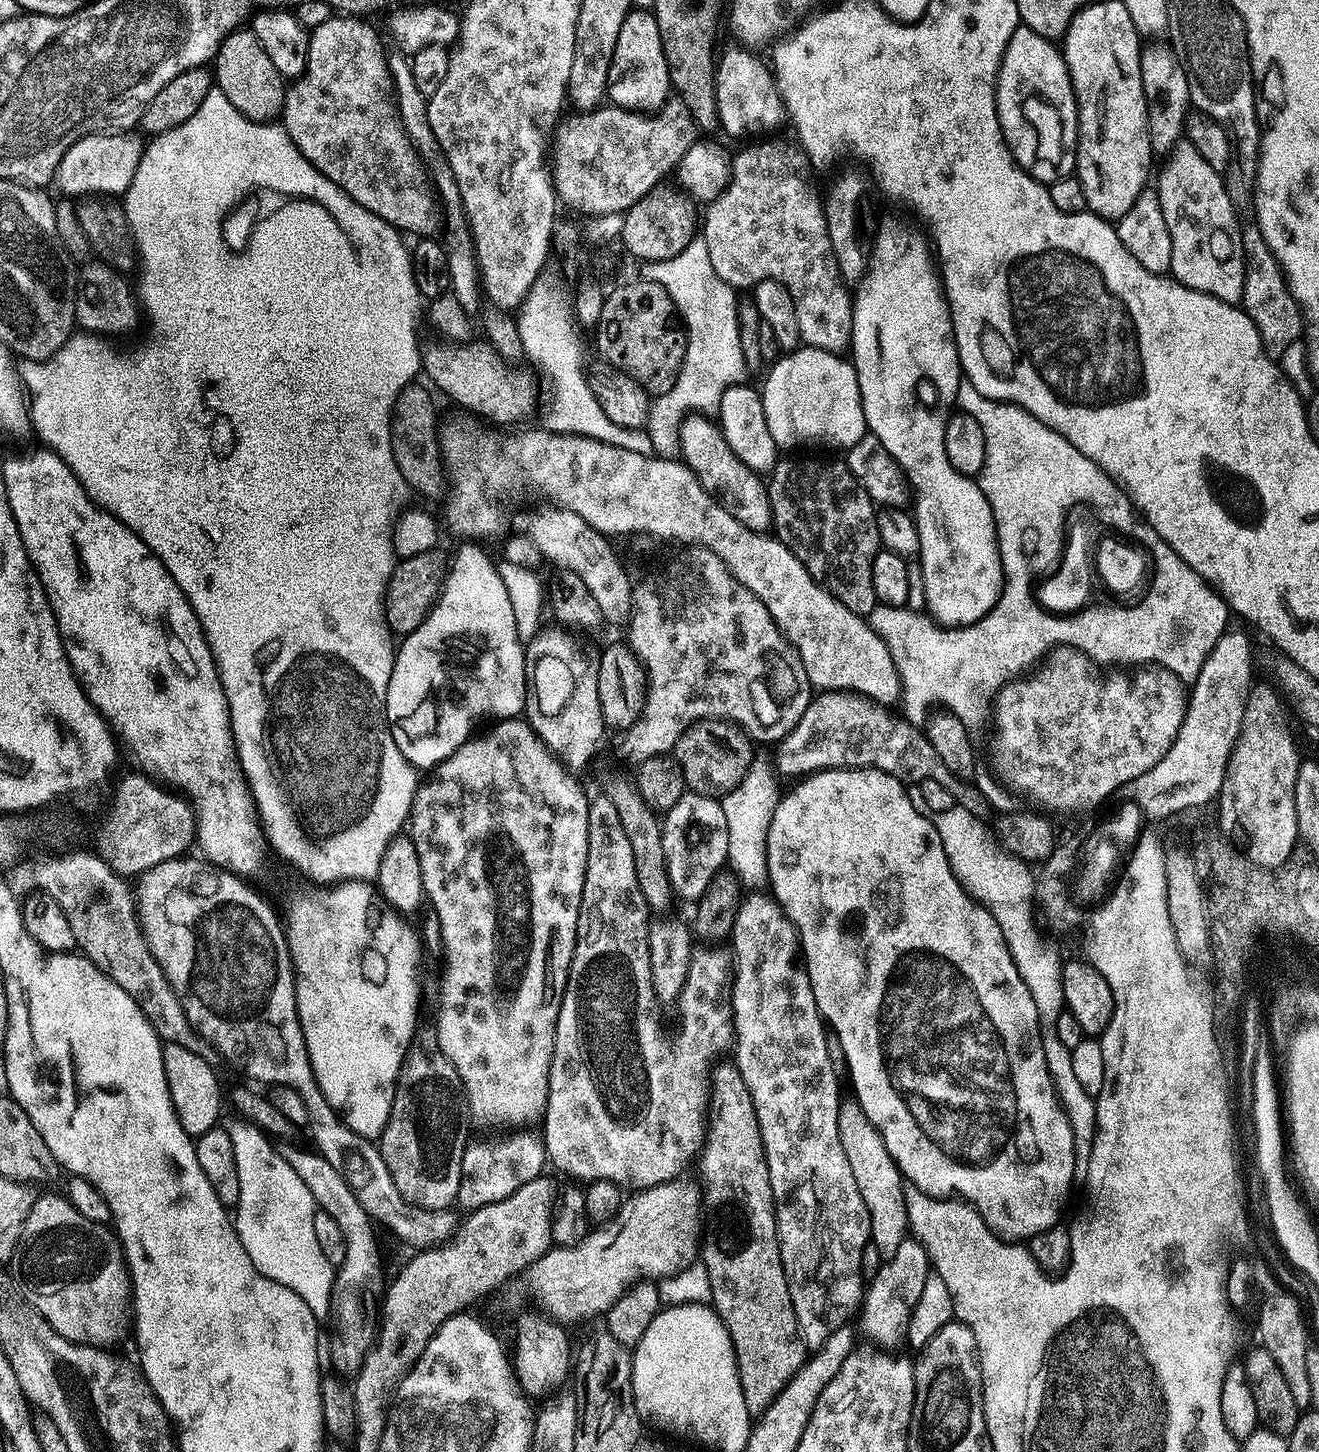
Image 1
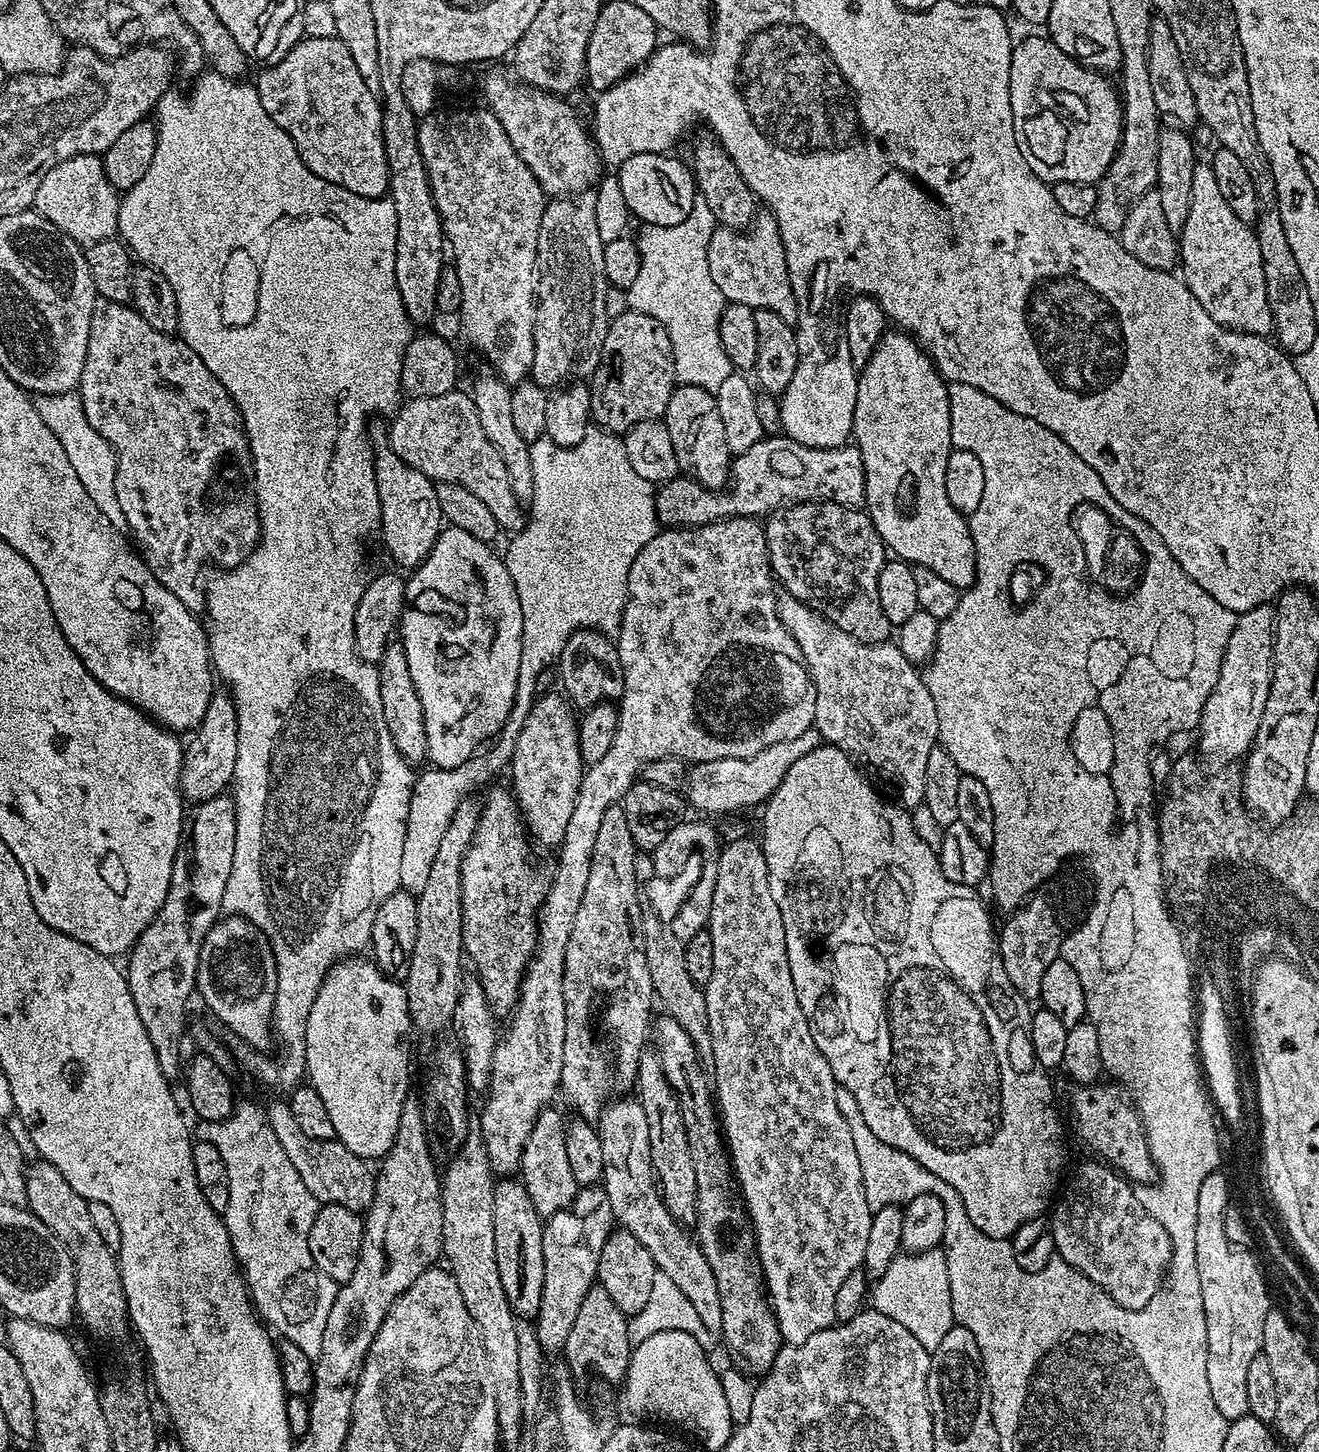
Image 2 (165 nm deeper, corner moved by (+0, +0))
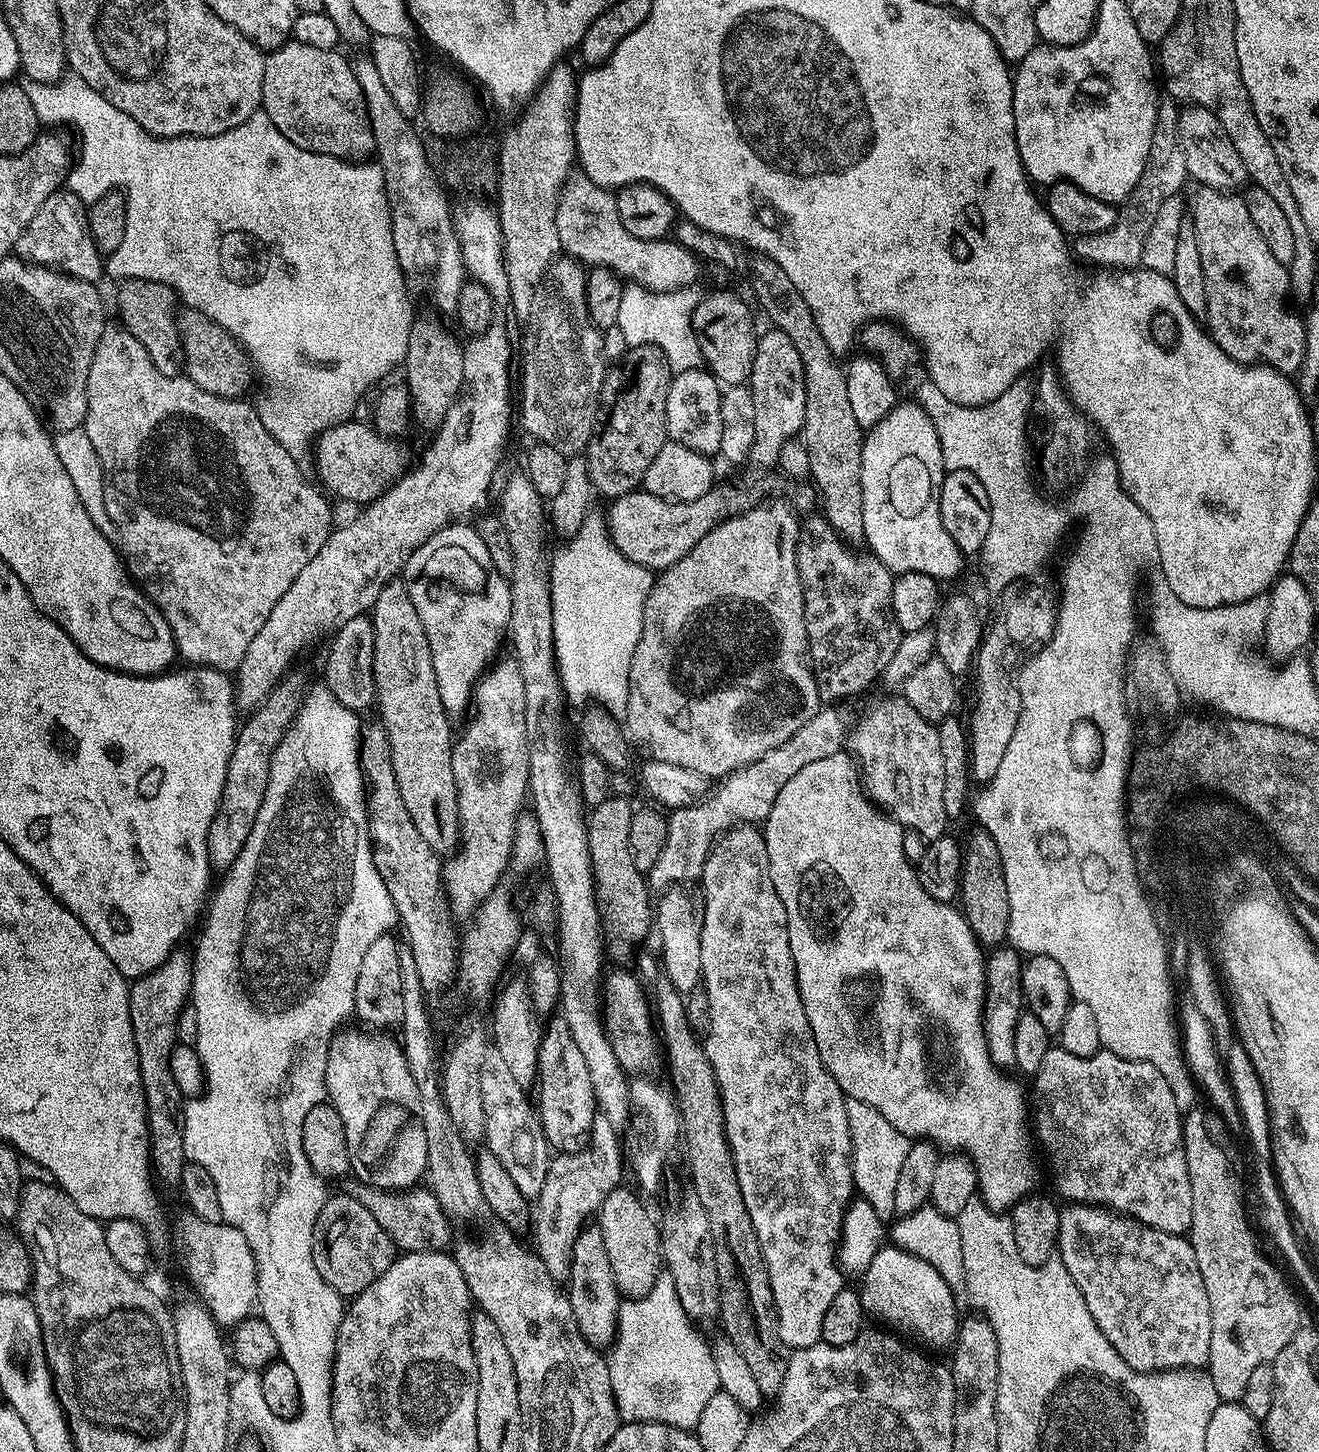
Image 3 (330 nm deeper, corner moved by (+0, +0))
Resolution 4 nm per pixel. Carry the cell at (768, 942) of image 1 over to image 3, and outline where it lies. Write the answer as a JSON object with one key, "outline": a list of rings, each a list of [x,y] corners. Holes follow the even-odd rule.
{"outline":[[[738,823],[735,827],[729,828],[712,844],[698,875],[700,875],[700,892],[704,895],[704,908],[702,904],[700,916],[700,975],[706,998],[709,999],[709,1024],[702,1040],[704,1053],[712,1067],[716,1085],[720,1091],[724,1133],[732,1151],[732,1162],[742,1202],[746,1204],[746,1214],[750,1216],[750,1222],[758,1240],[760,1254],[764,1259],[764,1269],[768,1271],[770,1290],[776,1303],[778,1334],[785,1348],[789,1350],[814,1346],[821,1343],[822,1317],[826,1314],[827,1307],[830,1306],[830,1302],[834,1302],[834,1294],[838,1294],[838,1290],[846,1284],[836,1259],[836,1249],[840,1243],[840,1219],[844,1217],[844,1209],[848,1207],[854,1196],[852,1143],[848,1137],[848,1119],[844,1105],[846,1097],[838,1086],[838,1082],[834,1082],[834,1078],[826,1070],[818,1054],[818,1046],[814,1042],[810,1022],[806,1022],[806,1010],[802,1006],[802,998],[796,985],[794,954],[790,954],[786,910],[782,906],[782,898],[778,898],[774,890],[774,882],[768,873],[763,831],[755,823]]]}

